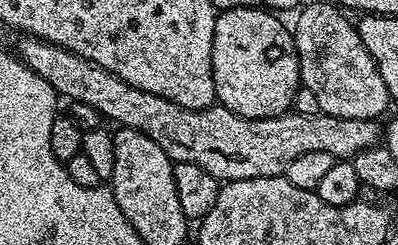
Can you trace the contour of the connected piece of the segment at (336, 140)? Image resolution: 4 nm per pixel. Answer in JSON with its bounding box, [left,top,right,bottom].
[18,35,381,183]

